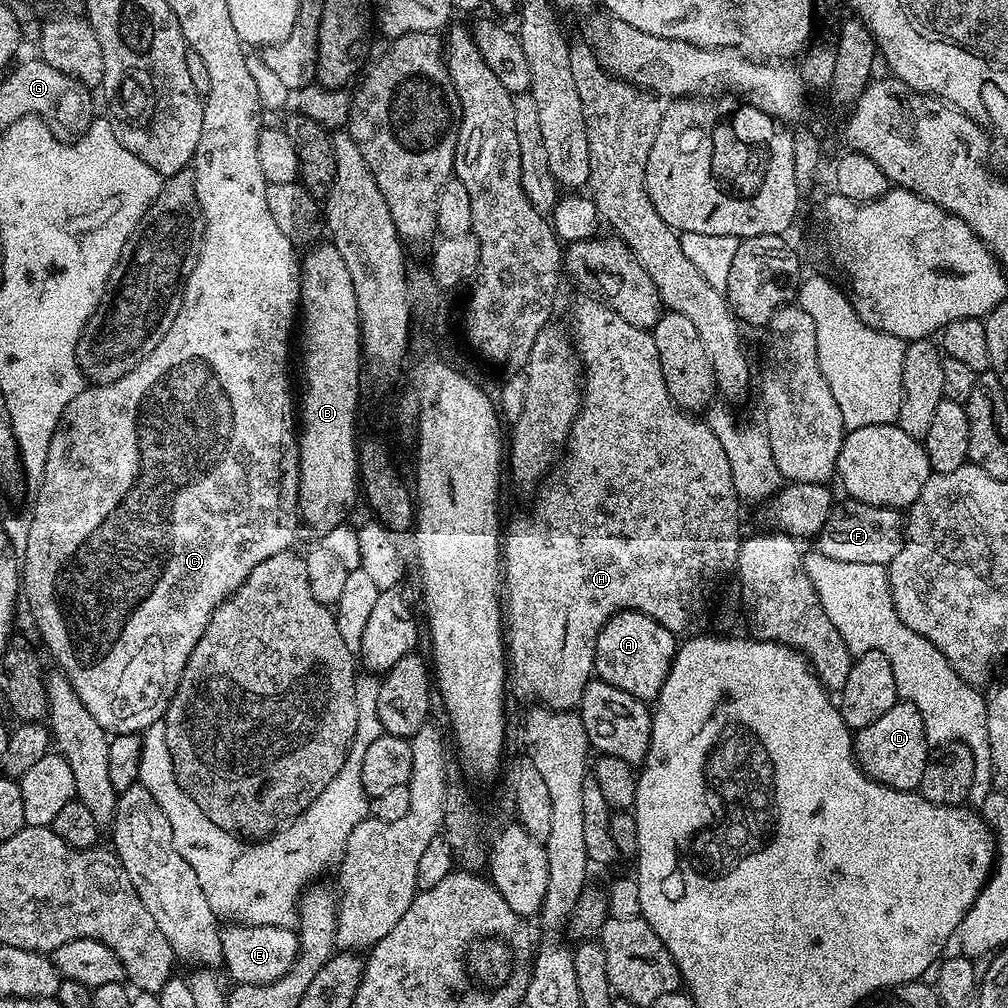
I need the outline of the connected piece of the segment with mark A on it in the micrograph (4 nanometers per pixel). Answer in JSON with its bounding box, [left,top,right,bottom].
[595,612,678,702]

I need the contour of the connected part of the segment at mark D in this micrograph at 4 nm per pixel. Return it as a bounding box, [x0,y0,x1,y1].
[854,700,930,792]

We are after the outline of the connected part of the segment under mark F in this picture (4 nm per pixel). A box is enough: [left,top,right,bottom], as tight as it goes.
[818,498,905,565]

